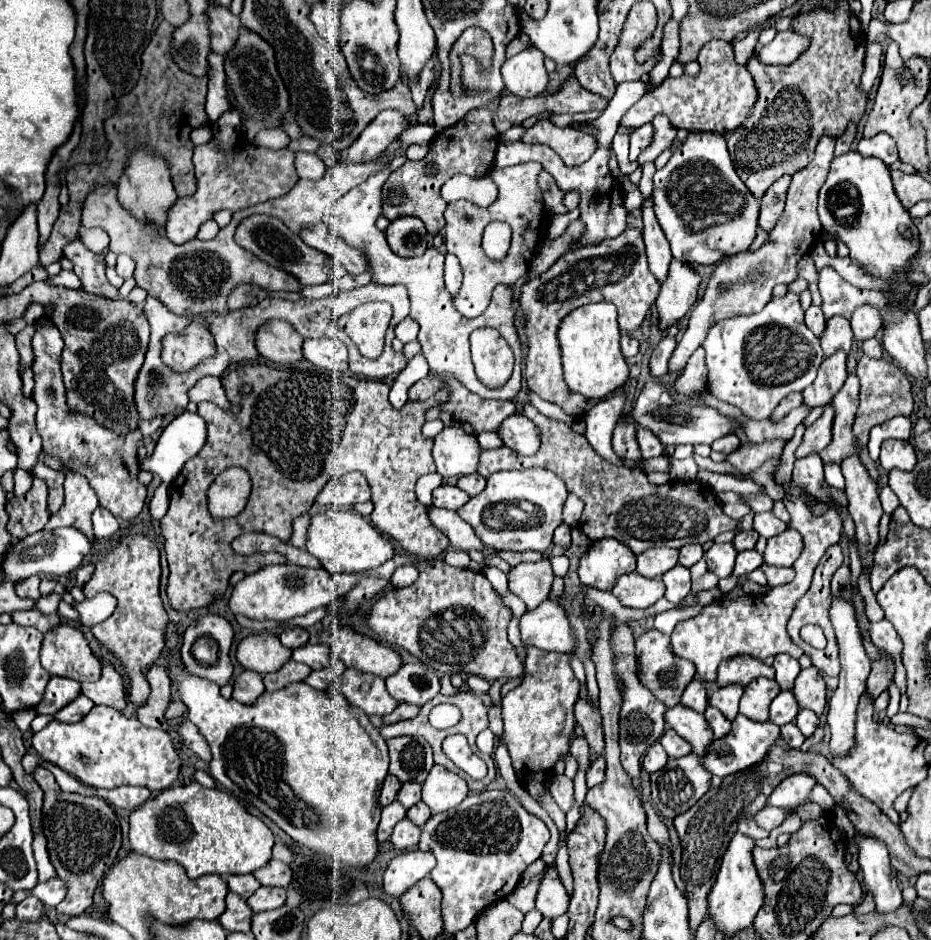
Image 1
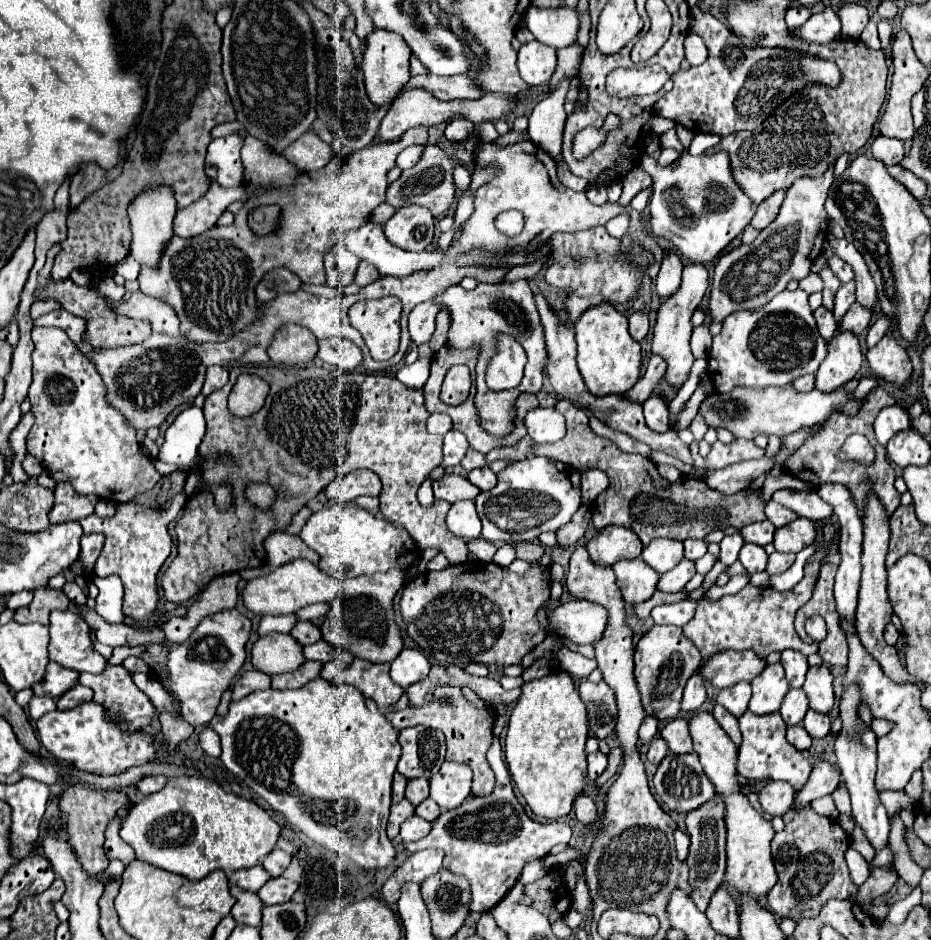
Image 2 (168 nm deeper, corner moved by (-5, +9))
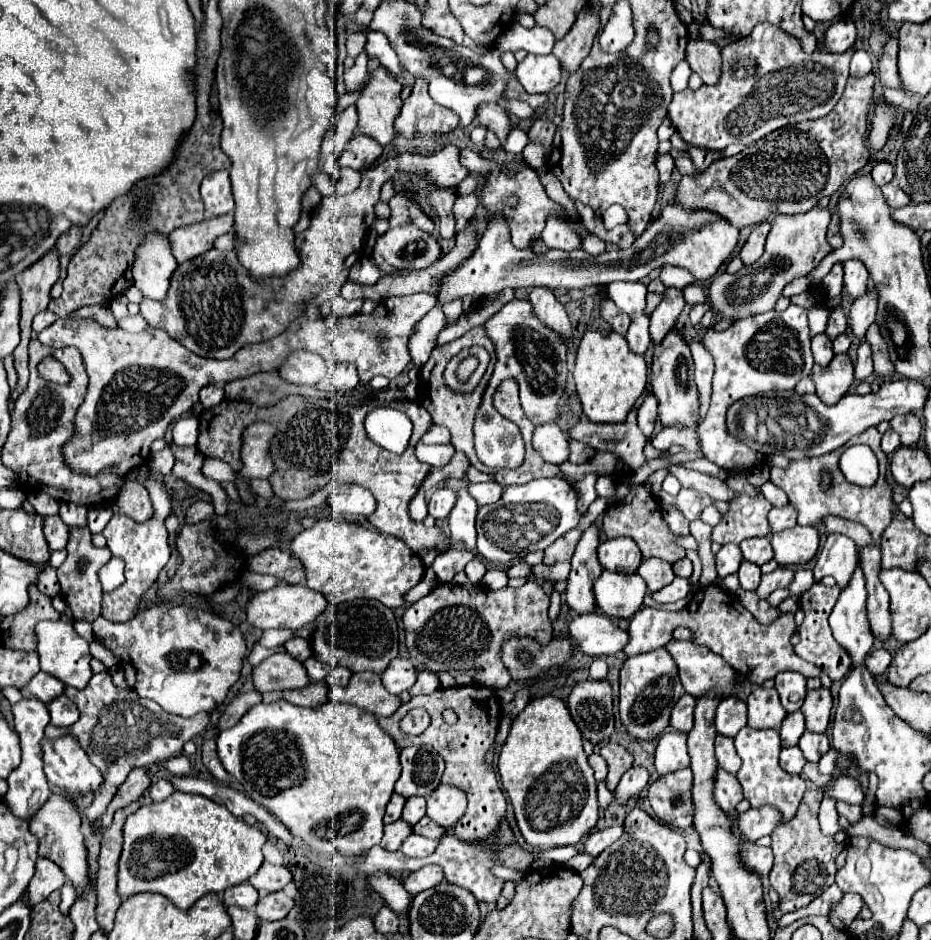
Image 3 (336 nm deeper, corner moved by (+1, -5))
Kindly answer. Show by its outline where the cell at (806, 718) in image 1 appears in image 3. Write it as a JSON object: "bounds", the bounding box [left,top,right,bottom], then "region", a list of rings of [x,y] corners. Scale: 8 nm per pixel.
{"bounds":[799,732,831,762],"region":[[[805,732],[799,740],[799,748],[803,752],[803,756],[809,762],[819,762],[819,758],[831,748],[829,740],[825,734],[817,734],[817,732]]]}

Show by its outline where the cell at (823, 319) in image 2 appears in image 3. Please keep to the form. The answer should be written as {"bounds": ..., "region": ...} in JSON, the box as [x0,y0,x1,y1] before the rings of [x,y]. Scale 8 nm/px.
{"bounds":[811,334,833,366],"region":[[[815,334],[811,338],[811,348],[813,348],[813,358],[815,364],[819,366],[827,366],[833,358],[833,348],[831,348],[831,340],[827,334]]]}

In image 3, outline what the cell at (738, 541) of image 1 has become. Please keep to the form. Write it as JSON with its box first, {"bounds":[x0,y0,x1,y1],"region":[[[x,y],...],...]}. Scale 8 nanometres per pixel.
{"bounds":[739,536,773,566],"region":[[[769,536],[745,540],[743,544],[739,544],[739,548],[743,552],[743,558],[747,562],[757,564],[757,566],[761,566],[761,564],[765,564],[767,560],[773,558],[773,548],[771,548],[771,538]]]}

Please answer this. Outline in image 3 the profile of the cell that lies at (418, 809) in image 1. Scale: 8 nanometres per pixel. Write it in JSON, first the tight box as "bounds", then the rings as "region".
{"bounds":[413,816,445,840],"region":[[[423,816],[423,818],[413,826],[413,832],[415,832],[415,834],[421,834],[421,836],[425,836],[425,838],[431,838],[431,840],[439,840],[439,838],[445,834],[445,830],[443,830],[439,824],[435,824],[429,816]]]}

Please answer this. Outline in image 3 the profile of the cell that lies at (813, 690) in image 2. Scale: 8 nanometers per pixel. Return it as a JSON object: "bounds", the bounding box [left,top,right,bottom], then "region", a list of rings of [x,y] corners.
{"bounds":[801,688,833,732],"region":[[[827,688],[809,690],[805,696],[805,702],[801,706],[801,712],[805,714],[805,726],[809,732],[825,732],[829,724],[833,708],[833,698]]]}

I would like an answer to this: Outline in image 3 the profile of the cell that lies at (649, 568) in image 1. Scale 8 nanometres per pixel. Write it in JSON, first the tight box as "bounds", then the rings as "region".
{"bounds":[637,558,675,592],"region":[[[647,558],[647,560],[643,560],[639,570],[637,570],[637,574],[647,582],[649,592],[661,590],[663,586],[667,586],[675,578],[671,564],[661,560],[661,558]]]}

